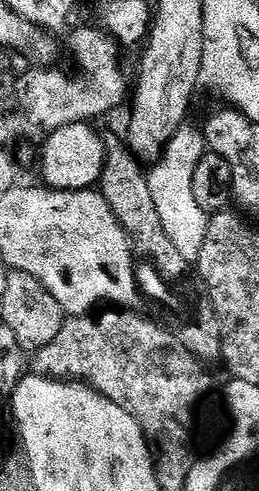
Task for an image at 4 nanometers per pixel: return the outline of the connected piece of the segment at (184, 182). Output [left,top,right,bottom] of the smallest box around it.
[147,127,210,262]

